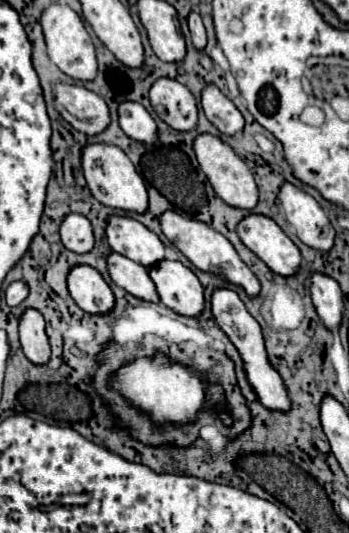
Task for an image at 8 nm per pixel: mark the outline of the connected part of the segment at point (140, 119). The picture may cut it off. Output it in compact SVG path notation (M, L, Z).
M125 101L119 103L119 127L135 141L141 143L153 143L157 139L157 125L149 111L135 101Z

